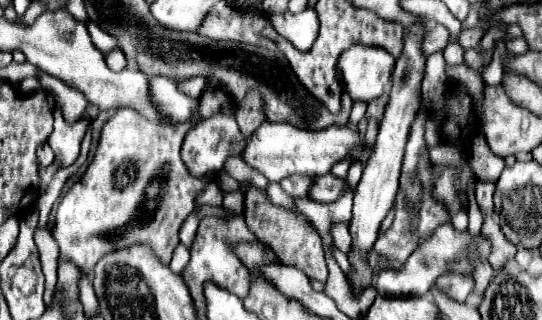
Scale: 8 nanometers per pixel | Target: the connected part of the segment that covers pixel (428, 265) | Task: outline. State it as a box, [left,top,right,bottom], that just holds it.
[376,224,472,296]

